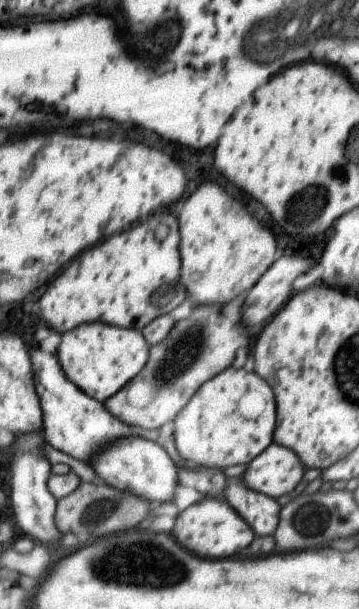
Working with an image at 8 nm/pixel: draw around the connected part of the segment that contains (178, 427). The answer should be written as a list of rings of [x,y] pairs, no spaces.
[[[229,367],[206,381],[194,393],[185,408],[174,418],[173,423],[174,446],[181,459],[222,471],[238,464],[248,464],[272,442],[272,430],[276,424],[274,394],[270,386],[262,378],[258,378],[256,373],[246,372],[242,367],[239,369]]]

